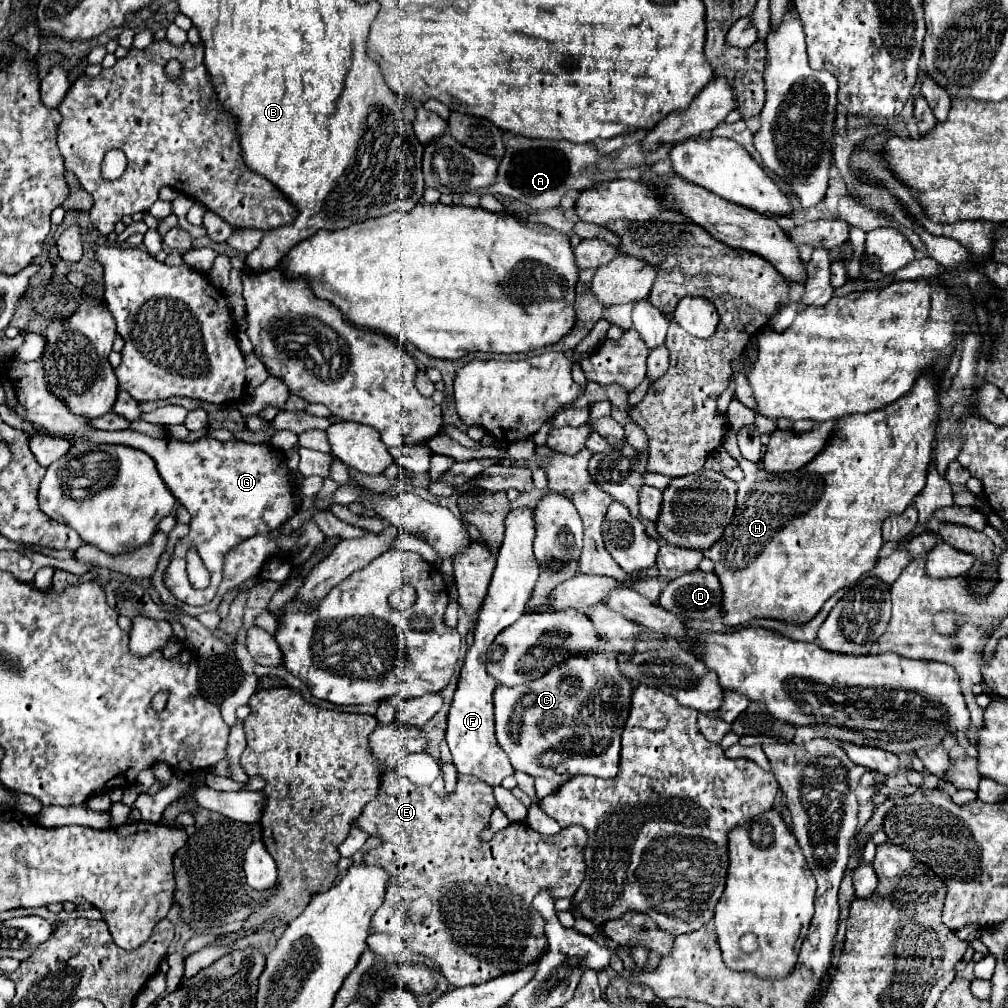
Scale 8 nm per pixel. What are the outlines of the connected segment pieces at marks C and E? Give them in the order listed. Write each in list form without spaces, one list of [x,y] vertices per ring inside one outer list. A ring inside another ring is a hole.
[[[595,605],[587,609],[587,617],[595,625],[595,633],[601,641],[595,649],[575,651],[571,657],[559,665],[553,665],[545,675],[535,681],[507,687],[497,685],[493,693],[495,701],[495,727],[497,741],[501,749],[509,755],[511,765],[531,777],[547,777],[555,783],[565,783],[577,775],[593,777],[615,777],[619,771],[619,751],[621,751],[621,731],[629,717],[633,683],[625,679],[619,669],[619,655],[633,655],[641,639],[641,629],[637,623],[629,621],[621,613]]]
[[[391,771],[391,773],[385,773],[383,779],[381,779],[381,791],[379,795],[365,805],[361,817],[357,819],[357,825],[367,831],[369,835],[373,837],[381,837],[383,839],[383,845],[379,845],[377,849],[371,849],[365,853],[365,863],[377,863],[381,867],[385,867],[391,875],[389,879],[389,887],[387,887],[387,895],[385,895],[385,903],[377,909],[377,913],[373,915],[371,919],[371,927],[373,931],[383,931],[383,933],[389,933],[389,935],[395,935],[395,937],[401,937],[415,953],[419,955],[425,955],[427,959],[431,959],[433,963],[437,963],[437,967],[441,969],[441,973],[445,975],[445,979],[453,985],[453,987],[465,987],[465,985],[481,985],[481,983],[487,983],[499,975],[505,975],[505,973],[513,973],[513,971],[519,971],[531,963],[537,963],[537,959],[541,959],[547,951],[547,935],[545,935],[545,919],[541,917],[541,913],[537,909],[533,909],[531,901],[537,893],[541,891],[549,891],[553,899],[561,899],[561,897],[573,897],[577,887],[581,885],[583,877],[585,877],[585,857],[583,857],[583,851],[587,847],[587,831],[581,827],[581,825],[571,825],[571,827],[565,827],[561,829],[557,835],[549,837],[549,835],[541,835],[537,831],[533,831],[527,823],[511,823],[509,827],[505,827],[503,831],[497,831],[493,835],[491,841],[487,843],[481,843],[479,841],[479,831],[487,829],[489,827],[489,817],[493,813],[493,809],[497,809],[497,801],[493,797],[493,787],[489,787],[485,781],[473,777],[473,775],[459,775],[459,781],[457,781],[457,789],[453,795],[447,795],[447,797],[437,797],[431,787],[419,787],[419,785],[413,785],[401,771]]]

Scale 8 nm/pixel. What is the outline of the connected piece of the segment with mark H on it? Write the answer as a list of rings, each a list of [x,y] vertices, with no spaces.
[[[921,375],[917,387],[913,387],[909,395],[883,407],[879,413],[843,417],[827,447],[811,463],[799,471],[771,477],[761,477],[759,465],[741,457],[737,435],[731,429],[725,435],[723,447],[739,461],[745,479],[737,483],[733,521],[725,527],[721,539],[703,551],[703,555],[713,561],[713,573],[721,583],[723,625],[737,627],[761,617],[803,625],[817,615],[833,593],[845,585],[853,585],[861,575],[871,571],[877,565],[883,545],[883,521],[891,515],[901,515],[925,487],[937,417],[937,379]]]

